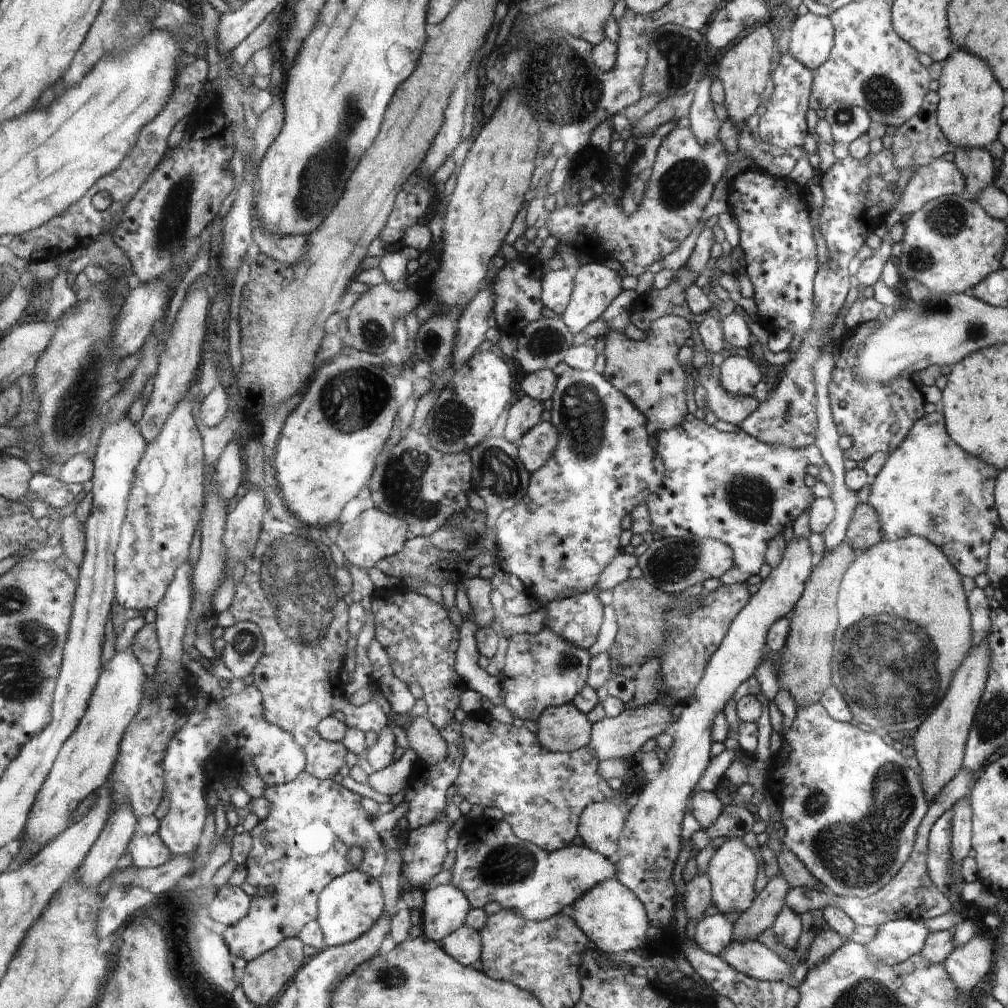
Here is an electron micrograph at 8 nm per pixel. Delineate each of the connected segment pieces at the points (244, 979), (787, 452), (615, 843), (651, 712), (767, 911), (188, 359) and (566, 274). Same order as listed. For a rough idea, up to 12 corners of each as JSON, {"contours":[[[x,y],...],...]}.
{"contours":[[[283,940],[247,962],[239,984],[271,1006],[311,960],[305,942]],[[703,420],[659,432],[661,538],[719,540],[743,584],[811,502],[813,444]],[[613,802],[579,814],[587,848],[617,864],[623,814]],[[661,704],[593,724],[599,760],[629,760],[671,724]],[[771,878],[733,922],[733,942],[755,942],[785,908],[791,886]],[[211,276],[189,286],[137,422],[151,444],[201,376]],[[545,270],[543,300],[565,314],[573,294],[571,270]]]}

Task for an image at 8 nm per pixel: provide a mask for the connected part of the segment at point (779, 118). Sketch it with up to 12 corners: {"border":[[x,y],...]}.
{"border":[[783,52],[757,136],[803,146],[811,72]]}

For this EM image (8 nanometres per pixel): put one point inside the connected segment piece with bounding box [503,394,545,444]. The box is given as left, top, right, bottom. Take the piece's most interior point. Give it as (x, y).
(525, 414)

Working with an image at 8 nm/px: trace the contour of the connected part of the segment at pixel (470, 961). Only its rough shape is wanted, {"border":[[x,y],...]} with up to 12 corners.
{"border":[[463,926],[449,934],[443,948],[461,964],[483,960],[479,930]]}

